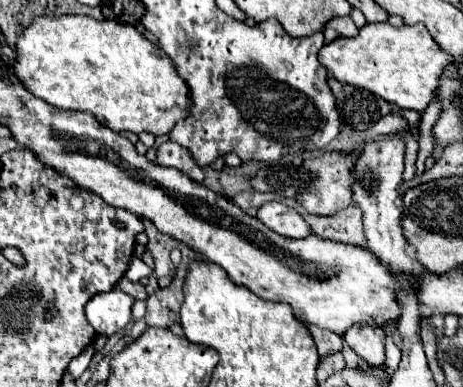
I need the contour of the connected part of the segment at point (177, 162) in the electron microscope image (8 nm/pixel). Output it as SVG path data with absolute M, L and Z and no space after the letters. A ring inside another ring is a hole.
M171 141L163 143L157 151L157 163L161 167L173 167L181 171L195 183L203 181L203 171L199 169L199 165L193 163L191 155L187 155L187 151L183 151L183 147L179 147L177 143L171 143Z

